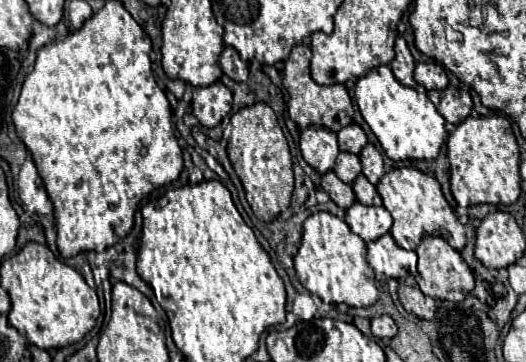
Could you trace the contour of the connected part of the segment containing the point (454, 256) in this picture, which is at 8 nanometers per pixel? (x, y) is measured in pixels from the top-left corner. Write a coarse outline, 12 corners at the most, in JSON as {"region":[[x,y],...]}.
{"region":[[441,236],[417,246],[419,288],[461,302],[475,286],[463,256]]}

